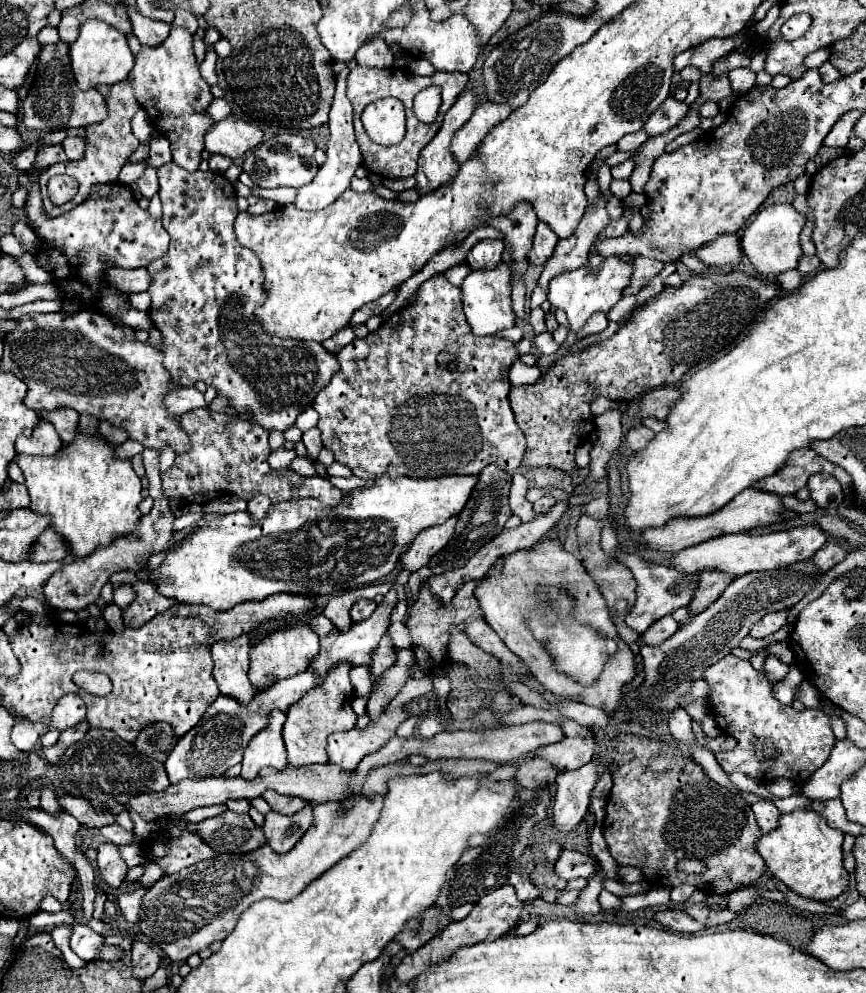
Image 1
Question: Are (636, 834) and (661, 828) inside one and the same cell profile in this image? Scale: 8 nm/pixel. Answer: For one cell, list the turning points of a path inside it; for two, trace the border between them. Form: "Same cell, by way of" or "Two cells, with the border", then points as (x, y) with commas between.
Same cell, by way of (637, 834)

